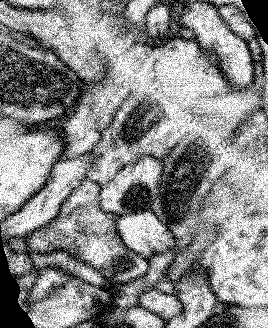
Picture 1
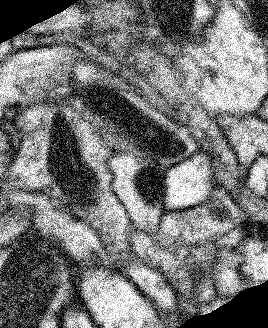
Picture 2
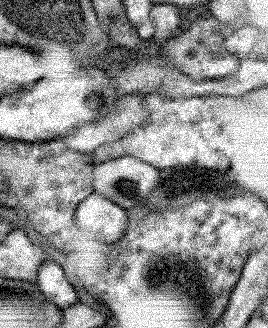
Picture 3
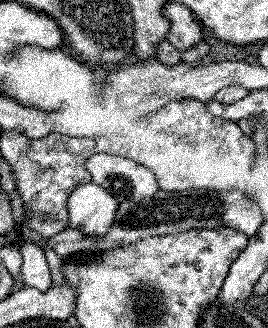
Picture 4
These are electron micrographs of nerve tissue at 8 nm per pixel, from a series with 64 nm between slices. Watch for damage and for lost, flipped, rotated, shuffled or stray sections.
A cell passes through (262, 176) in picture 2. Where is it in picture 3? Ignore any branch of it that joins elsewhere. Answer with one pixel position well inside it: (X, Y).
(51, 280)

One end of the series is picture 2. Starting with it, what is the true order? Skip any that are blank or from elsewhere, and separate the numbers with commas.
2, 1, 4, 3

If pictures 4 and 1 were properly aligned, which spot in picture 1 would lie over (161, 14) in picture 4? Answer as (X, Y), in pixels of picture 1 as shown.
(66, 29)

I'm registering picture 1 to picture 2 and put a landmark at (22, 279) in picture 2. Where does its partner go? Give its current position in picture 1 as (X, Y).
(35, 80)

